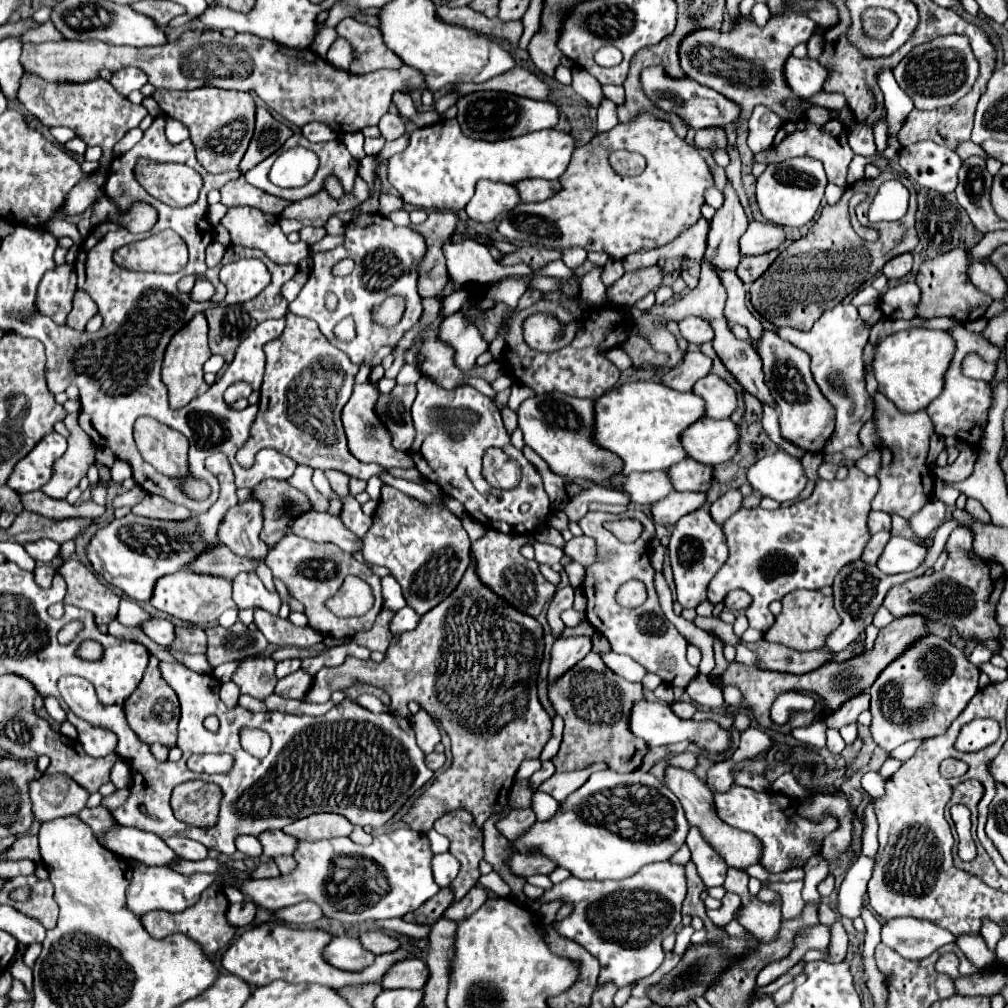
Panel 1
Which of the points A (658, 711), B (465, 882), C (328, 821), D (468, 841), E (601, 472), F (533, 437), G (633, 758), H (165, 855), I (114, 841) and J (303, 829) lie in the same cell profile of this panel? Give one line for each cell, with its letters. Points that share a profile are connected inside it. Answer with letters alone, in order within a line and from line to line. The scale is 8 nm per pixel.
A
B D
C J
E F
G
H I

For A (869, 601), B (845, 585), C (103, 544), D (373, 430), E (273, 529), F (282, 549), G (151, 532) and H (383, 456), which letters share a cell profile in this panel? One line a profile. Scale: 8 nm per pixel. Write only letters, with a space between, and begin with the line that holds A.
A B
C G
D H
E
F

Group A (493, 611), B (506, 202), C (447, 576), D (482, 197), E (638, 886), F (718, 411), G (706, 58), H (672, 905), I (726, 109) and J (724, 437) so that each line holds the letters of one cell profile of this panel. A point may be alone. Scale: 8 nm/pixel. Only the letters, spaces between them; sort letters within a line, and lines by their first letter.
A
B D
C
E H
F
G
I
J

